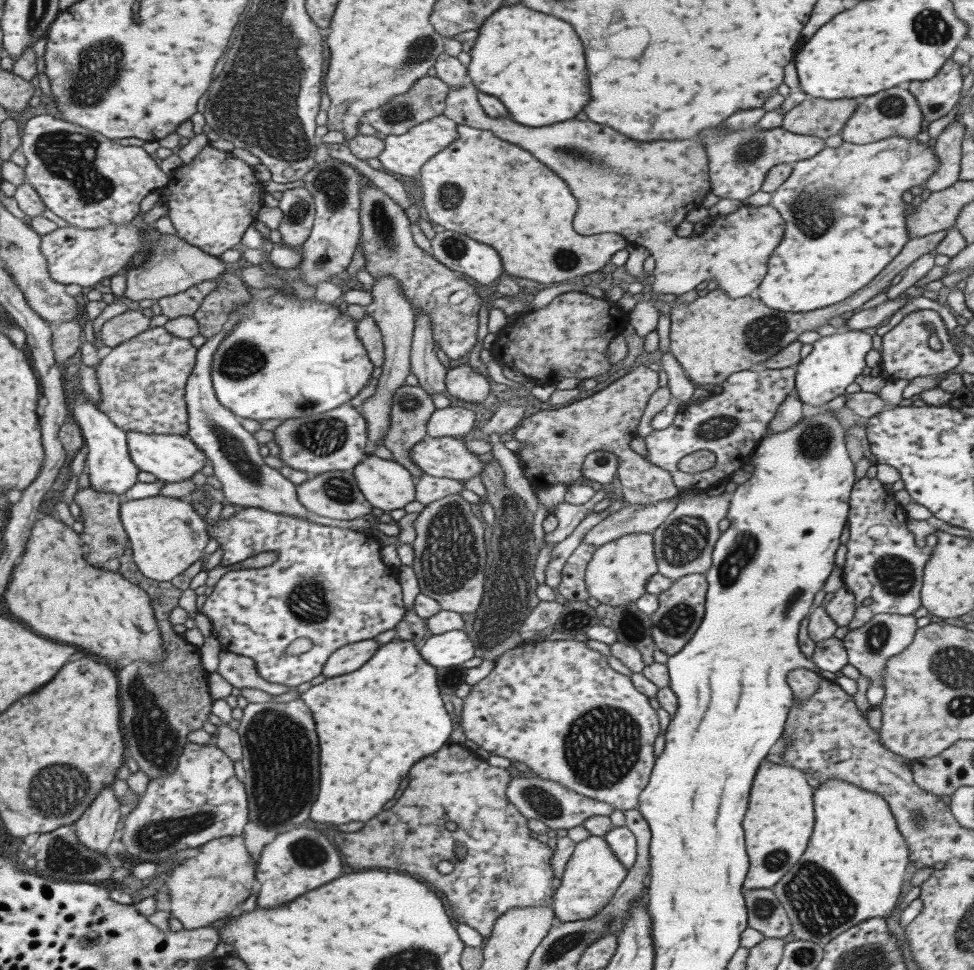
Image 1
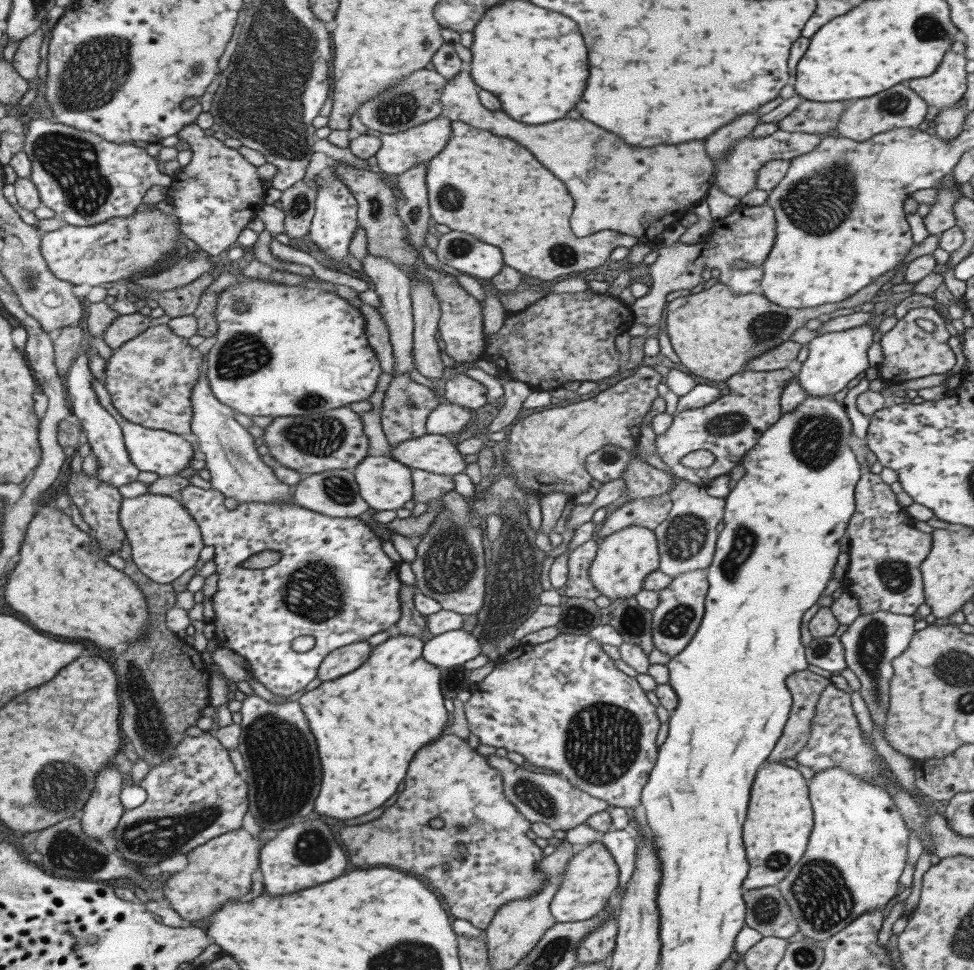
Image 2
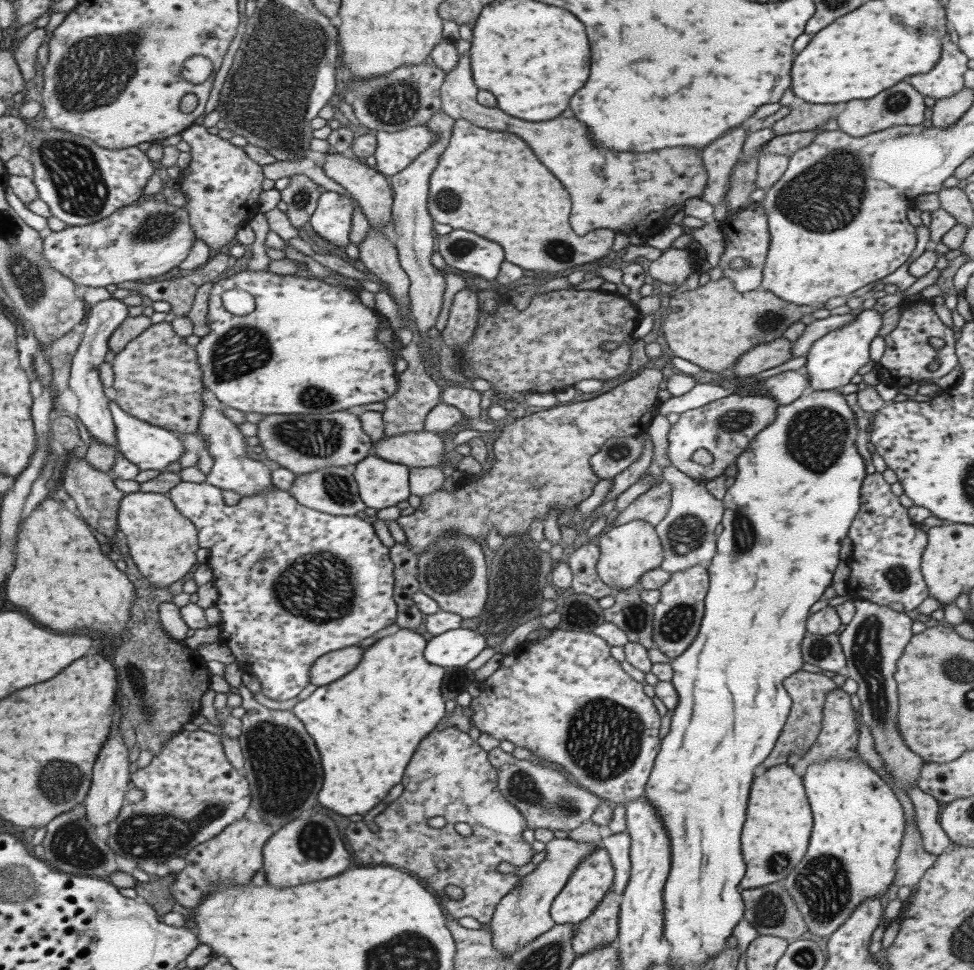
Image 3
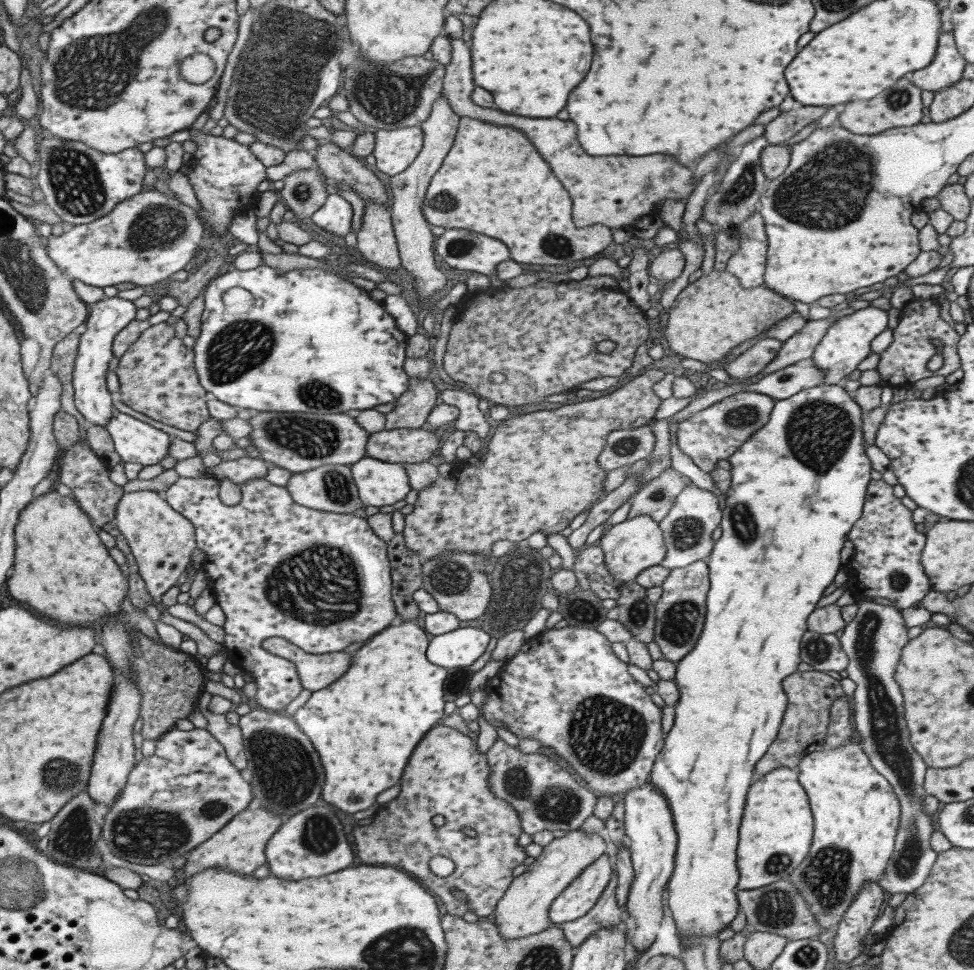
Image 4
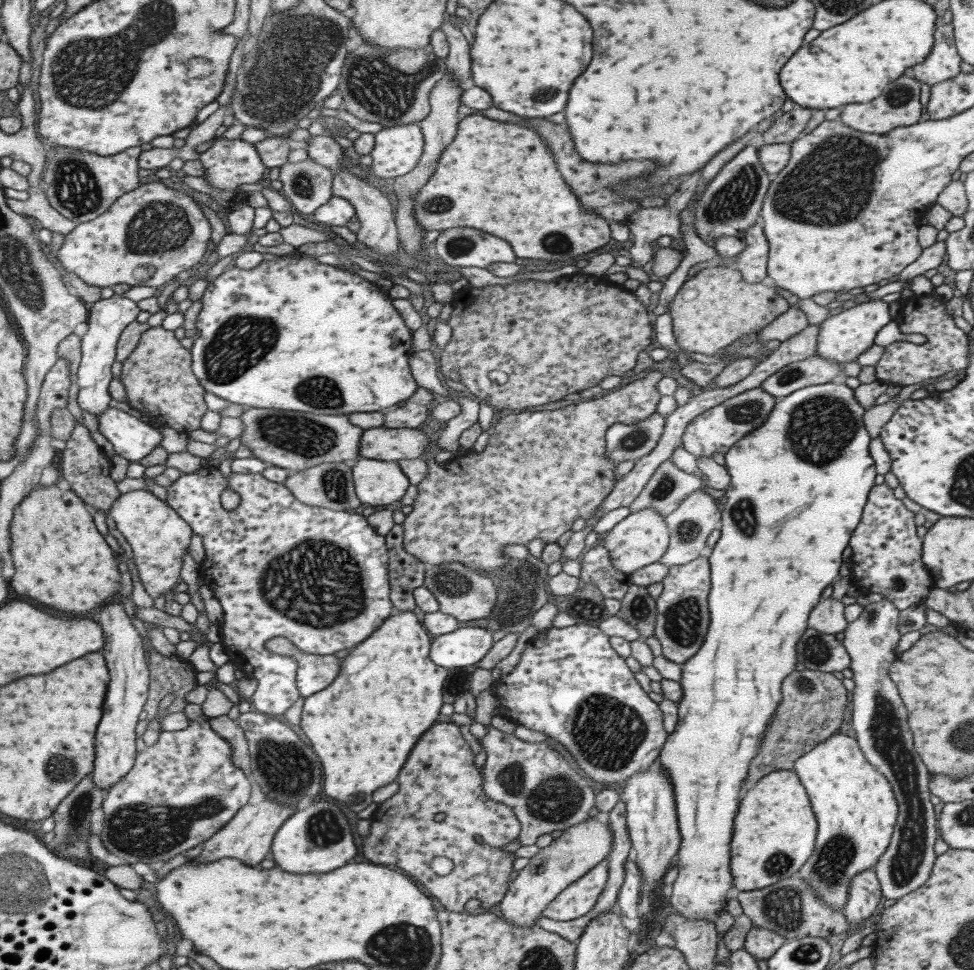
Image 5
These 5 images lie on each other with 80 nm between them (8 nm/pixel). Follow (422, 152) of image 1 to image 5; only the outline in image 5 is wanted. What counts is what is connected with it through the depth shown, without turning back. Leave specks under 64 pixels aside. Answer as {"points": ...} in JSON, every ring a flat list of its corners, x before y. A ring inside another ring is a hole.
{"points":[[417,122,411,124,396,124,393,127,382,128,374,134,374,145,370,150,371,165,365,167,371,180,378,184,386,179,395,179,413,170,422,153,423,137]]}

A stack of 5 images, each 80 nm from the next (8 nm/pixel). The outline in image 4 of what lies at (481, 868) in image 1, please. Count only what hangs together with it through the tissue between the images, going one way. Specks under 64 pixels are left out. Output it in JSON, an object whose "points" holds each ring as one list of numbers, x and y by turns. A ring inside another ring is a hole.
{"points":[[435,725,425,732,408,760,403,776,398,780,399,794,377,808,369,825,352,827,351,836,357,848,357,860,361,860,363,864,389,864,411,877,419,878,421,885,424,883,425,888,431,890,439,898,439,902,443,902,446,914,462,916,467,910,471,910,478,918,489,916,513,881,512,869,521,865,526,857,523,847,517,845,517,837,522,832,518,814,506,800,497,798,491,792,488,785,490,768,486,763,486,756,479,753,474,740,456,729],[435,814,443,816,445,822,442,826,431,823],[464,826,472,828,475,836,469,837,462,833,461,828],[433,856,449,858,454,865,453,872,445,877,435,876,427,869,427,862],[450,889,463,893,465,900,455,899,450,894]]}

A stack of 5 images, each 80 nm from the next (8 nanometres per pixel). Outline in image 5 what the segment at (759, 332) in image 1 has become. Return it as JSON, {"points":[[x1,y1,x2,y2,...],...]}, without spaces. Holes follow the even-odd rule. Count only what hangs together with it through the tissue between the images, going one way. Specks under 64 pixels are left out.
{"points":[[711,264,682,283,668,311,672,333,680,350,711,356,738,338,758,332,788,307,785,298,776,293,773,287,759,282,745,282,737,269]]}

